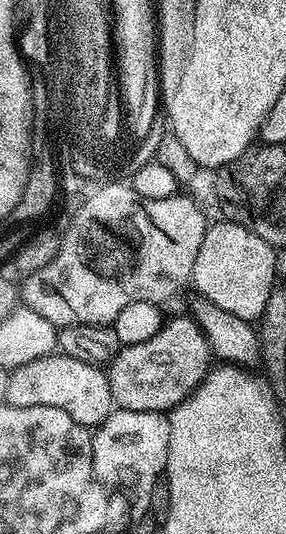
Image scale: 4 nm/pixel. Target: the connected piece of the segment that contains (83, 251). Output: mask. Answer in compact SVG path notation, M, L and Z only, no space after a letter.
M113 187L104 189L100 195L92 197L91 203L84 208L81 218L81 224L76 226L76 232L72 233L67 239L60 239L60 249L54 259L49 264L42 266L32 276L23 277L22 283L22 300L31 312L42 314L44 318L57 326L71 326L76 324L93 324L110 326L118 318L118 313L125 306L131 306L134 302L154 302L163 305L164 300L171 296L176 296L180 288L188 288L192 282L192 272L196 268L196 259L200 257L200 248L204 244L204 236L208 233L210 220L204 217L204 212L188 196L177 194L166 198L165 200L144 200L135 190L129 191L127 188Z

